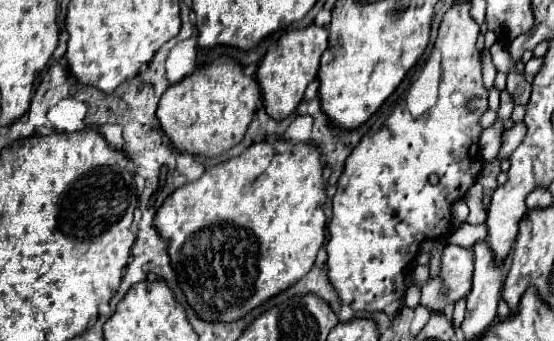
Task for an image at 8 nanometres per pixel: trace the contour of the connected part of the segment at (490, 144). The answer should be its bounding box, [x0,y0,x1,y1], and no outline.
[480,121,502,163]

